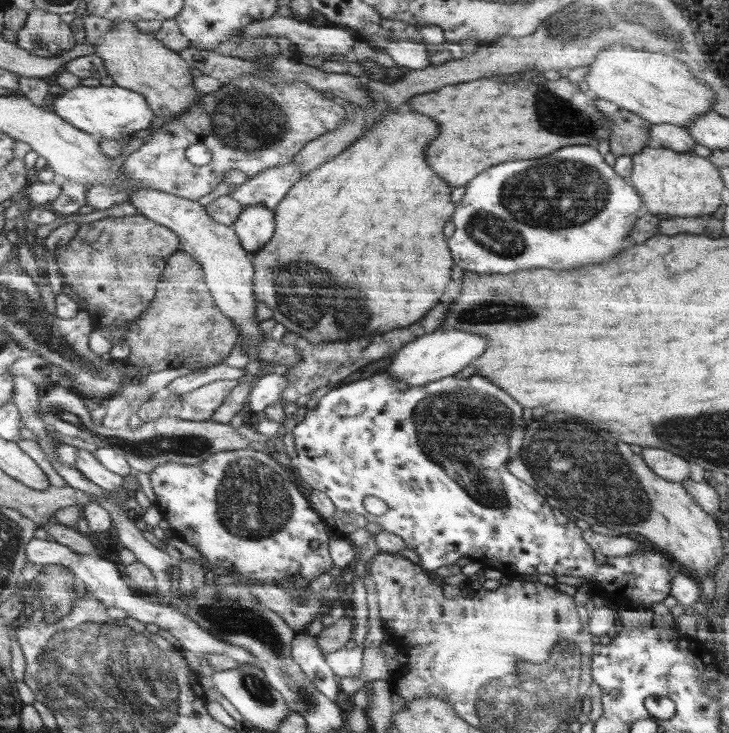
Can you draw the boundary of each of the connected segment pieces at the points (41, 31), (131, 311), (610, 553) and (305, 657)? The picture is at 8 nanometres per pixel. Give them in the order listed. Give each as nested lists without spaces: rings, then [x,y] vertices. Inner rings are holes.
[[[34,9],[28,24],[18,32],[18,45],[44,58],[64,56],[79,44],[74,29],[60,14]]]
[[[136,214],[83,224],[70,244],[58,248],[56,259],[67,284],[84,300],[83,310],[92,314],[96,331],[106,329],[118,338],[118,342],[126,342],[131,334],[131,325],[134,324],[136,328],[136,321],[148,311],[148,308],[151,308],[152,302],[158,296],[157,292],[171,257],[180,251],[182,251],[182,242],[178,233],[151,220],[150,217]]]
[[[592,529],[584,530],[584,540],[588,541],[596,552],[604,554],[612,559],[614,556],[628,556],[636,550],[640,550],[640,543],[634,536],[606,536]]]
[[[308,632],[296,634],[291,642],[291,654],[318,692],[336,703],[337,693],[340,692],[338,677],[328,667],[322,649],[318,649],[316,636]]]

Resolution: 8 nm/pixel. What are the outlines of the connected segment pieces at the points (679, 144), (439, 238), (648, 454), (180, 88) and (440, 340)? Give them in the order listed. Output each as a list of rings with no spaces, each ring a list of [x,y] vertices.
[[[652,124],[648,147],[669,148],[676,152],[694,153],[696,141],[686,128],[674,124]]]
[[[390,109],[370,129],[366,129],[362,137],[356,139],[350,147],[332,160],[328,160],[326,164],[312,170],[310,174],[302,176],[290,188],[274,210],[275,229],[272,238],[261,250],[251,255],[254,258],[255,299],[272,309],[273,319],[284,325],[287,333],[296,334],[314,345],[346,342],[376,330],[410,326],[416,320],[420,320],[434,304],[440,304],[440,300],[444,300],[444,292],[448,292],[448,284],[452,284],[452,272],[456,272],[456,262],[448,246],[448,224],[452,224],[452,214],[456,212],[456,186],[444,182],[438,174],[430,170],[426,162],[426,146],[438,134],[440,126],[434,118],[424,116],[420,112],[398,112],[396,109]]]
[[[644,448],[642,456],[648,468],[666,480],[682,484],[690,478],[689,463],[681,456],[661,448]]]
[[[132,19],[113,22],[112,30],[100,38],[96,53],[106,60],[110,75],[118,85],[144,93],[152,109],[159,114],[160,110],[168,108],[171,116],[166,121],[174,121],[202,101],[206,93],[194,86],[196,78],[191,74],[191,64],[188,64],[180,52],[172,50],[156,34],[142,31]]]
[[[438,330],[426,336],[420,336],[402,347],[388,363],[388,374],[403,386],[424,386],[440,378],[459,373],[466,364],[480,356],[486,348],[486,342],[480,336],[456,332],[456,330]]]

